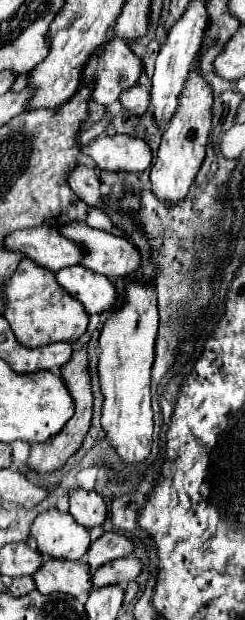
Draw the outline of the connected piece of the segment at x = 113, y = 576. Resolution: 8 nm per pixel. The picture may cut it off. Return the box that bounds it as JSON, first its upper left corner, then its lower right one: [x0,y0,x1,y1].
[93,558,143,588]

